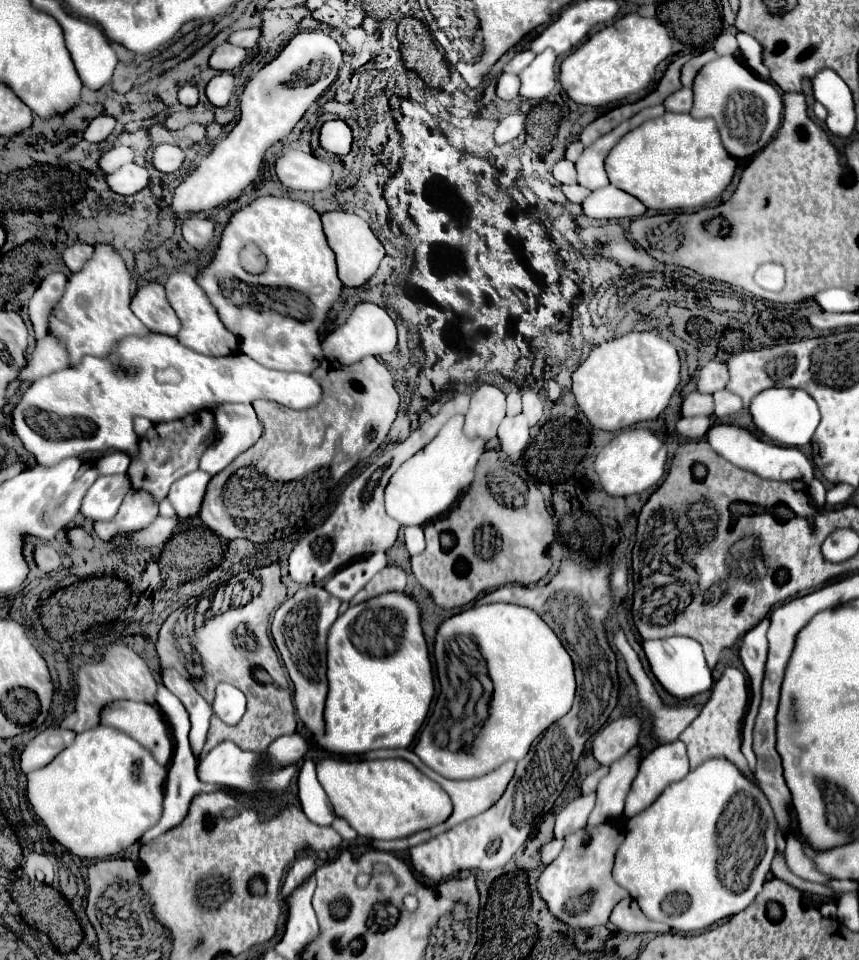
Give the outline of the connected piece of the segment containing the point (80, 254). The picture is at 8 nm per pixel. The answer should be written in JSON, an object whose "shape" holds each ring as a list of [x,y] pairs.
{"shape":[[[81,242],[67,246],[63,252],[63,260],[71,272],[79,272],[91,256],[93,256],[93,246],[81,244]]]}

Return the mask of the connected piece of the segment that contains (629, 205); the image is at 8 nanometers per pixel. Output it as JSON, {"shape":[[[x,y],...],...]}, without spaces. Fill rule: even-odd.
{"shape":[[[605,186],[593,190],[581,204],[583,214],[589,218],[599,220],[619,220],[619,218],[637,218],[647,212],[647,208],[631,194],[615,188]]]}

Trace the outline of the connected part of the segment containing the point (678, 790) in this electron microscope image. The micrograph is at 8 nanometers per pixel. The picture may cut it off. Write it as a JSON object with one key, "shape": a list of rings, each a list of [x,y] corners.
{"shape":[[[713,758],[713,760],[707,760],[705,764],[701,764],[699,768],[691,770],[683,780],[671,784],[665,788],[665,792],[659,796],[659,800],[655,800],[655,804],[651,804],[651,808],[647,808],[645,812],[633,816],[631,820],[627,820],[627,826],[625,826],[625,840],[623,844],[617,848],[617,854],[615,854],[615,864],[613,864],[613,878],[615,882],[625,888],[631,898],[639,904],[639,908],[643,910],[643,914],[655,922],[665,922],[669,924],[673,930],[679,930],[679,932],[699,932],[699,930],[705,930],[709,928],[711,924],[723,920],[723,918],[729,918],[741,910],[745,910],[753,900],[755,900],[755,894],[763,888],[763,882],[769,878],[769,868],[771,868],[771,860],[777,852],[777,846],[775,846],[775,820],[773,820],[773,810],[769,806],[769,800],[765,798],[765,794],[761,792],[759,786],[751,784],[737,768],[733,762],[725,760],[725,758]]]}

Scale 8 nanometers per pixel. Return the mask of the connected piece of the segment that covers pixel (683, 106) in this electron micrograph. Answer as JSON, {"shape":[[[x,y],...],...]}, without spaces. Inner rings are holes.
{"shape":[[[681,88],[665,98],[663,102],[667,112],[689,112],[693,106],[693,92],[691,88]]]}

